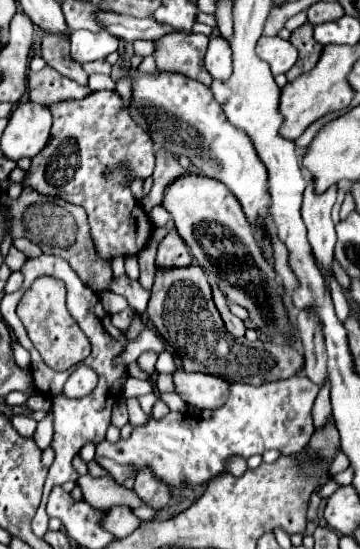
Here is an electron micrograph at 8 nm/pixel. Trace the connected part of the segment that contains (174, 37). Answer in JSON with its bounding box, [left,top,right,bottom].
[153,33,213,85]

